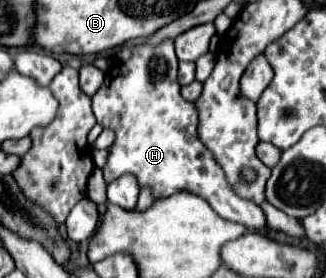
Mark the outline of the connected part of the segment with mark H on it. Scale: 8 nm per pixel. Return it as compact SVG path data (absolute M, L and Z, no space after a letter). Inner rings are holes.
M162 41L158 49L136 47L128 61L114 65L106 73L104 85L92 97L96 121L116 135L114 143L108 147L108 161L102 169L106 183L130 173L138 179L140 187L152 191L154 201L166 199L178 191L190 191L204 197L222 219L242 223L250 231L262 229L266 217L260 205L242 199L232 189L222 167L218 167L218 161L198 137L196 105L180 95L174 43Z

